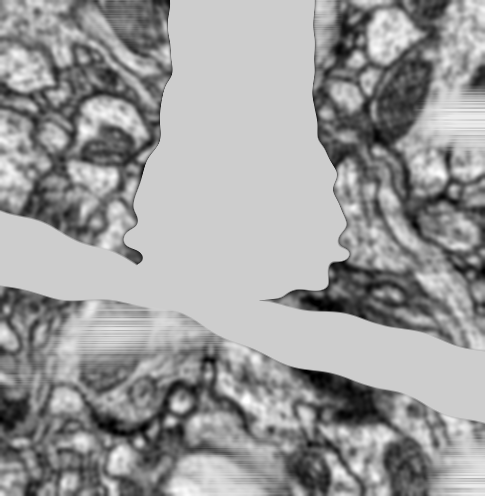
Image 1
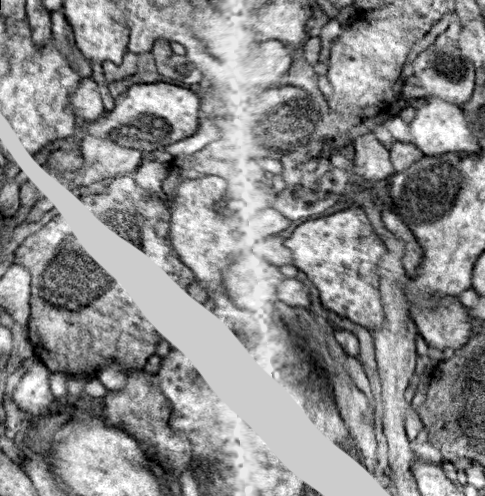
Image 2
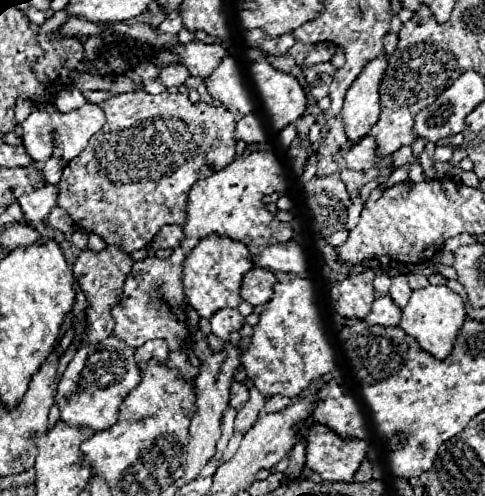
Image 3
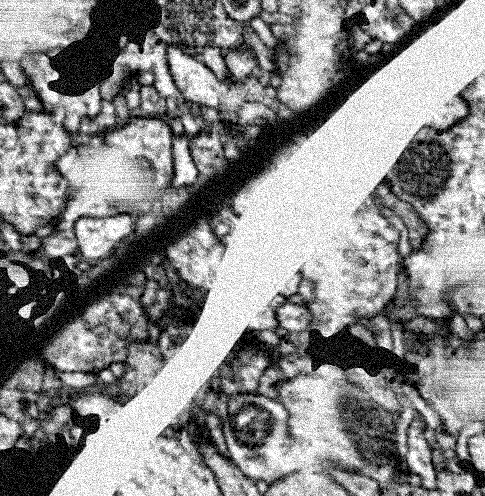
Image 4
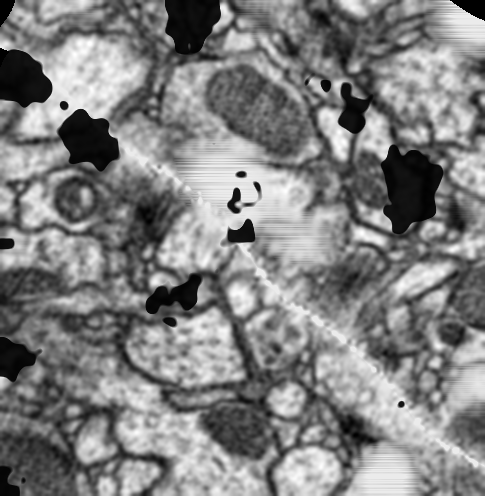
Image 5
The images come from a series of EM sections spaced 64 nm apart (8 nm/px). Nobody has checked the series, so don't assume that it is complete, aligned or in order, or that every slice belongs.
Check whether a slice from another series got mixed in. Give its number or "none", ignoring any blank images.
none

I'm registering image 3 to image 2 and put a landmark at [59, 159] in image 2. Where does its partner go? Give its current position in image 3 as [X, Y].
[199, 52]

